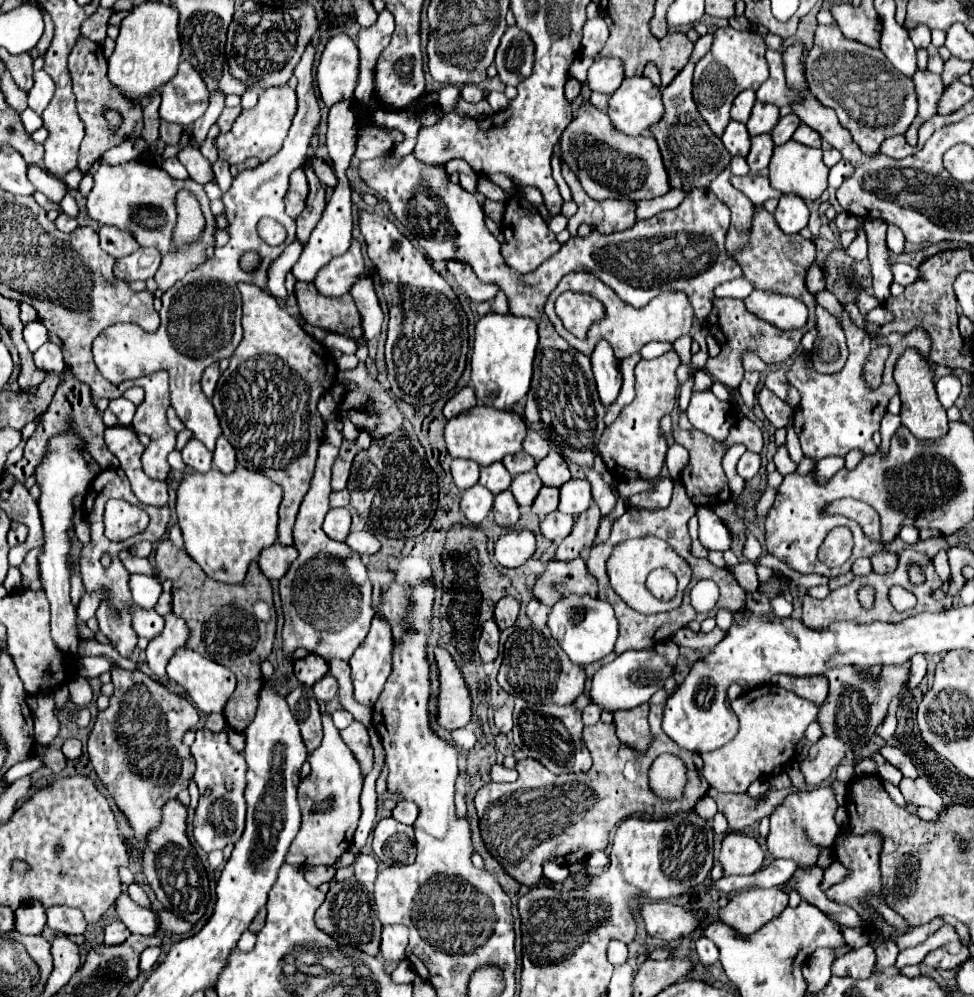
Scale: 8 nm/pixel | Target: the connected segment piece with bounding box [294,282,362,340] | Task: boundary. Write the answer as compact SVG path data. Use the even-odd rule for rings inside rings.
M298 282L294 294L298 298L300 312L308 324L318 326L326 332L342 334L352 340L362 338L362 320L350 294L328 298L318 292L314 282ZM320 300L328 300L328 304L320 304Z

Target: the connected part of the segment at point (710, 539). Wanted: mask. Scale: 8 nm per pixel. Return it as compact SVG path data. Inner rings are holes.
M698 508L698 522L700 522L700 542L708 550L728 550L730 544L730 532L726 524L710 510L710 508Z

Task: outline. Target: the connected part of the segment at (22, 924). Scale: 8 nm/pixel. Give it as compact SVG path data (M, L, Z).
M30 902L22 908L18 908L16 912L16 930L20 934L40 934L44 924L46 924L46 914L44 914L44 908L38 904L38 902Z

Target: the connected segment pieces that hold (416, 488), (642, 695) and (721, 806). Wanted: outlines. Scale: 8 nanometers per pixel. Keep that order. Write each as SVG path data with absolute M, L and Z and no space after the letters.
M404 424L400 432L392 432L392 436L384 436L384 440L372 440L368 450L356 454L348 490L352 496L350 506L364 518L366 528L388 538L408 538L424 532L438 504L436 474L410 424Z
M628 650L620 654L610 664L602 666L596 676L592 678L592 686L588 690L590 702L600 706L606 712L618 712L618 710L630 710L650 700L650 696L664 686L664 680L672 676L672 668L666 664L664 658L656 656L652 650Z
M714 788L708 790L708 796L712 796L718 804L718 812L726 816L728 820L728 828L732 832L740 832L748 826L752 826L754 822L758 822L764 816L770 816L782 802L784 798L796 792L796 788L792 790L770 790L766 794L766 798L758 800L754 804L754 798L750 798L748 794L720 794Z

